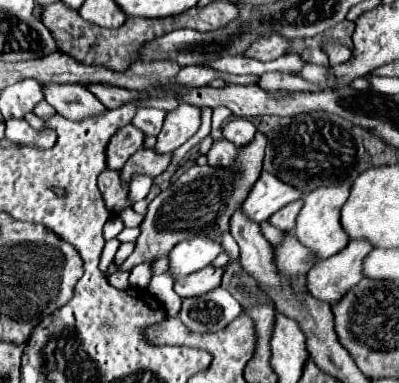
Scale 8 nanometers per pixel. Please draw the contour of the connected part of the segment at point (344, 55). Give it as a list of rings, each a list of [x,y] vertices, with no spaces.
[[[326,44],[324,50],[326,50],[328,58],[330,58],[331,66],[344,64],[344,62],[348,62],[353,56],[353,49],[340,46],[340,44]]]

